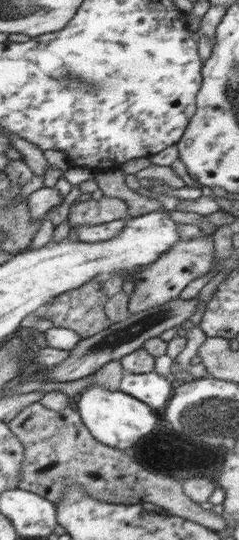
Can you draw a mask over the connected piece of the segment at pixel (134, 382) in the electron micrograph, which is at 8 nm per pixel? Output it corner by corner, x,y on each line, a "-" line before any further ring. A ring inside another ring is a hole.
154,371
149,373
131,373
123,376
118,383
118,390
133,396
153,407
154,410
163,408
171,395
171,382
165,381

